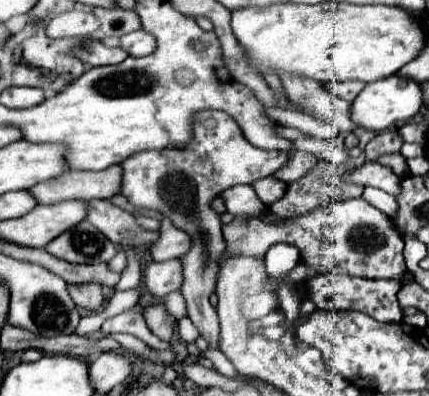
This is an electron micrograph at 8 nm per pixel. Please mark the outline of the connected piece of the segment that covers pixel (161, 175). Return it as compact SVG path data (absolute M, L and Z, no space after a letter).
M201 111L195 121L193 141L183 149L141 151L125 159L121 193L141 209L153 209L163 213L177 229L191 235L191 249L181 257L183 263L183 287L181 295L187 303L187 317L199 329L199 335L207 339L209 349L219 349L219 319L217 309L209 303L215 291L219 273L219 259L225 251L225 239L221 235L221 219L211 209L211 201L225 189L239 183L253 183L261 177L269 177L287 165L291 151L267 151L251 145L237 121L223 111Z

